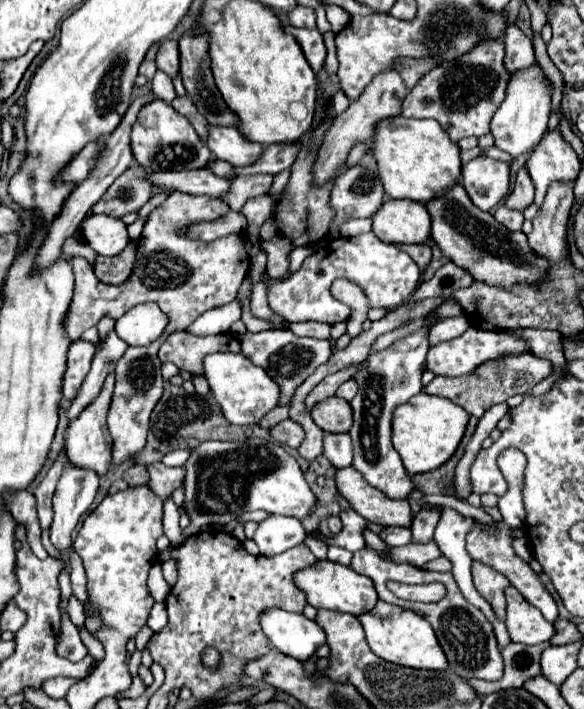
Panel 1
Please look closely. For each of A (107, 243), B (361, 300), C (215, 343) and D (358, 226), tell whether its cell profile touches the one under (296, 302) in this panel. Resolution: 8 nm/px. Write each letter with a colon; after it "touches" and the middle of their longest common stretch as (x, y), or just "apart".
A: apart
B: touches (344, 303)
C: apart
D: touches (355, 235)

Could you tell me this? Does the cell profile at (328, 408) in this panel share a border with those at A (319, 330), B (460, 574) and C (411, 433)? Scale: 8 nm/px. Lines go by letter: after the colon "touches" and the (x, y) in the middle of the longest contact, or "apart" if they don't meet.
A: apart
B: apart
C: apart

